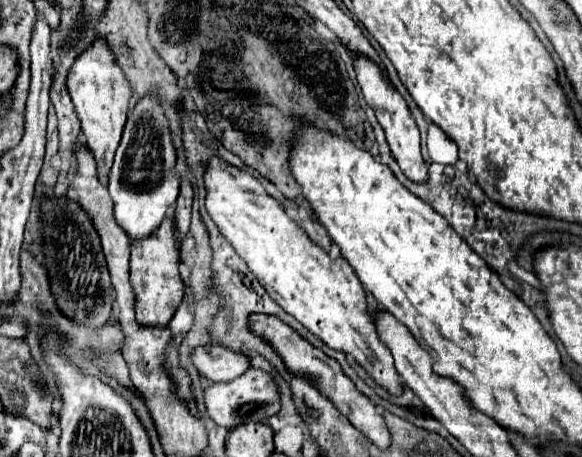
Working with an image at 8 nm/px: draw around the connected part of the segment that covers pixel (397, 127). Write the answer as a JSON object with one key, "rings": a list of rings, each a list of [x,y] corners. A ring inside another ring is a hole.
{"rings":[[[350,50],[350,58],[352,58],[352,64],[354,64],[354,70],[356,70],[356,80],[362,88],[362,94],[368,102],[368,106],[376,112],[376,118],[380,122],[380,126],[384,128],[386,132],[386,140],[390,144],[390,150],[392,150],[392,156],[398,160],[402,172],[414,180],[414,182],[422,182],[428,178],[428,170],[426,170],[426,164],[424,164],[424,158],[420,154],[420,134],[418,134],[418,128],[416,128],[416,122],[408,110],[408,104],[406,100],[400,96],[400,92],[394,88],[394,84],[390,82],[386,70],[376,62],[372,60],[370,56],[366,54],[360,54],[360,52],[352,52]]]}

